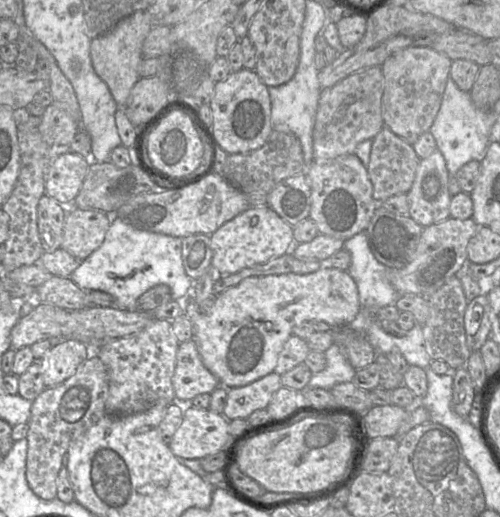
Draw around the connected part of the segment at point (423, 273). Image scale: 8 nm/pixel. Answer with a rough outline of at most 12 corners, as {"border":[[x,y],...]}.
{"border":[[423,227],[412,260],[388,268],[399,295],[429,296],[465,265],[478,228]]}

